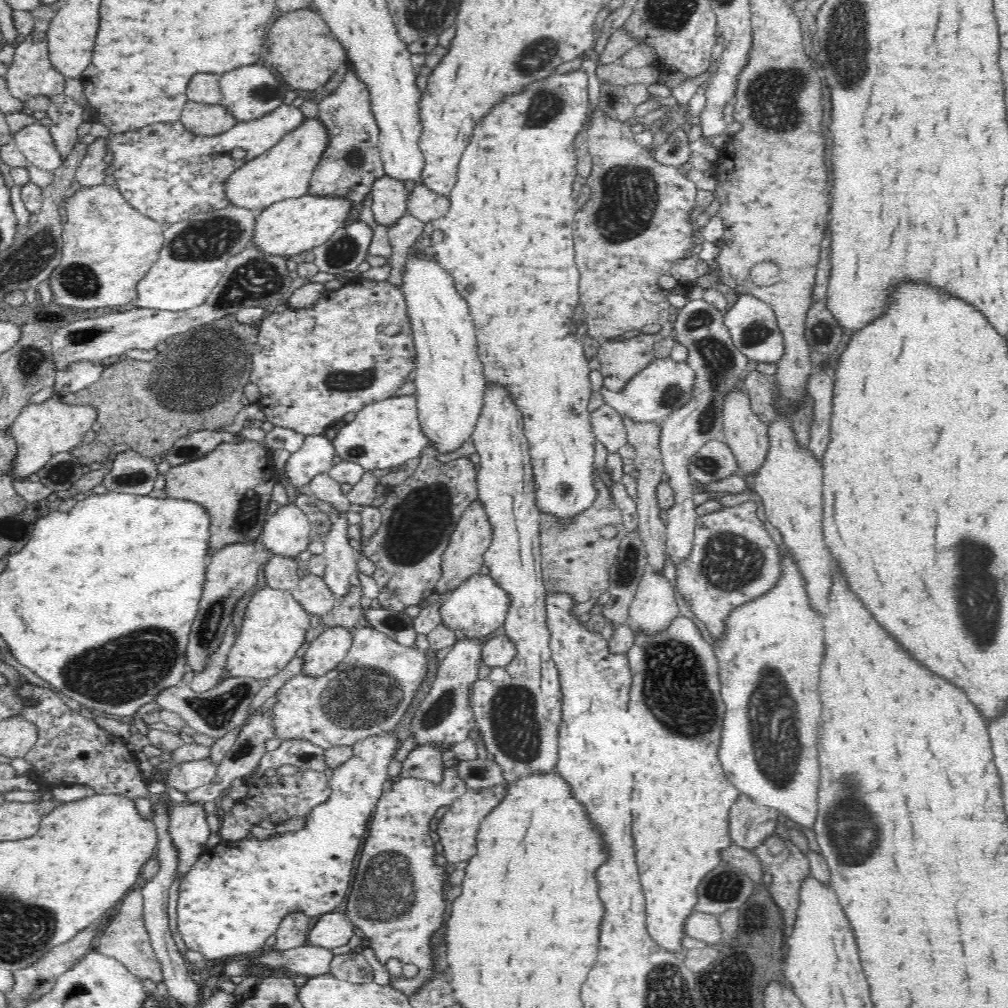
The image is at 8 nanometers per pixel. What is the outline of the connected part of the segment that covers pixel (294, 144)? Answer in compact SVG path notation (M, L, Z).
M317 118L307 119L302 126L283 136L270 149L230 171L221 184L223 196L226 196L231 206L253 212L268 208L276 202L305 196L309 178L326 143L327 134Z

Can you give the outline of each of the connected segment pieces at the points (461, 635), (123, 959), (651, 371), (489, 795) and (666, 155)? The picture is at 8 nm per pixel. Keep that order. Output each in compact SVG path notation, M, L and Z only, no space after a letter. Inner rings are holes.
M480 572L468 577L454 590L447 592L444 598L437 603L439 624L445 626L453 634L453 640L481 639L494 632L504 622L507 609L507 596L493 584L492 578Z
M148 859L141 867L138 882L132 890L126 892L126 896L120 900L113 911L112 918L108 920L108 926L104 928L96 947L102 953L118 959L132 974L143 980L146 984L155 986L161 980L158 959L154 956L150 936L143 921L143 895L142 888L158 874L159 862L156 859Z
M670 358L656 359L638 371L626 384L622 393L612 393L604 385L600 387L600 394L604 403L610 404L620 416L630 416L637 422L652 422L660 424L670 418L672 412L688 404L694 393L696 375L687 361L676 362Z
M497 785L486 789L466 790L463 795L454 799L448 807L446 814L442 814L436 820L434 832L436 832L436 842L442 846L440 852L444 860L449 862L449 867L453 868L458 862L468 860L475 853L475 834L477 833L481 820L504 798L506 789L504 785Z
M682 127L673 130L664 144L660 144L658 148L653 146L650 148L653 157L661 164L677 166L686 171L692 154L687 133Z

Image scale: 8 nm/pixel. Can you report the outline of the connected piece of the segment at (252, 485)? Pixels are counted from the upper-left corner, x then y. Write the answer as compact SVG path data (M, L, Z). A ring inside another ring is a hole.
M242 440L240 443L220 444L203 458L174 466L164 474L164 494L167 499L193 502L205 510L209 520L208 544L206 544L208 556L226 546L248 545L259 538L263 524L269 515L268 504L272 496L272 488L277 483L272 476L272 457L272 450L266 445Z

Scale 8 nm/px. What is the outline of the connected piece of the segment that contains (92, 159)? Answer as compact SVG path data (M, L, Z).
M97 138L88 146L87 153L80 162L76 174L74 174L76 184L83 187L92 187L104 183L107 167L104 156L106 156L107 152L108 141L104 138Z

